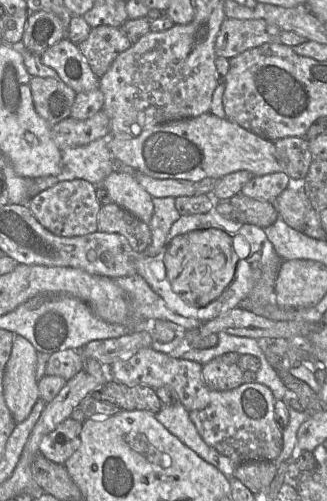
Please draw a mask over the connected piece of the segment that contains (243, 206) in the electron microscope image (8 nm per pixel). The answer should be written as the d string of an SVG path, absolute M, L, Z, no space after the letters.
M238 193L228 202L239 210L245 217L245 222L262 229L271 226L279 214L272 202L256 200Z

